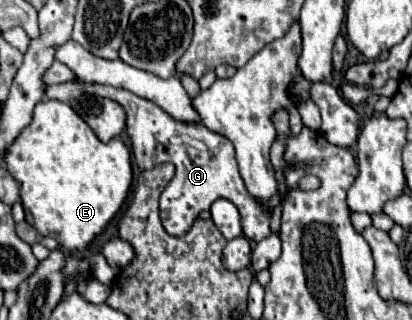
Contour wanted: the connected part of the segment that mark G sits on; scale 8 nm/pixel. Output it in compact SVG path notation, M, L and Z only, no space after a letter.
M69 80L63 84L51 84L45 86L45 96L69 102L71 98L77 98L81 94L93 94L103 96L119 102L127 112L127 134L131 140L135 162L141 170L151 170L153 166L161 162L173 162L177 172L175 178L167 184L165 192L161 194L161 220L165 230L171 236L183 236L187 228L191 228L191 222L195 216L199 216L203 210L209 210L211 204L219 198L225 198L233 202L241 214L243 234L245 238L253 242L261 242L271 234L269 230L269 218L267 212L259 212L259 204L251 200L249 192L245 190L243 178L239 174L237 162L235 162L235 150L233 144L211 130L207 130L203 124L185 124L173 120L167 112L163 112L157 104L151 100L145 100L141 96L135 96L133 92L127 92L123 88L113 88L107 84L89 84L81 80Z

